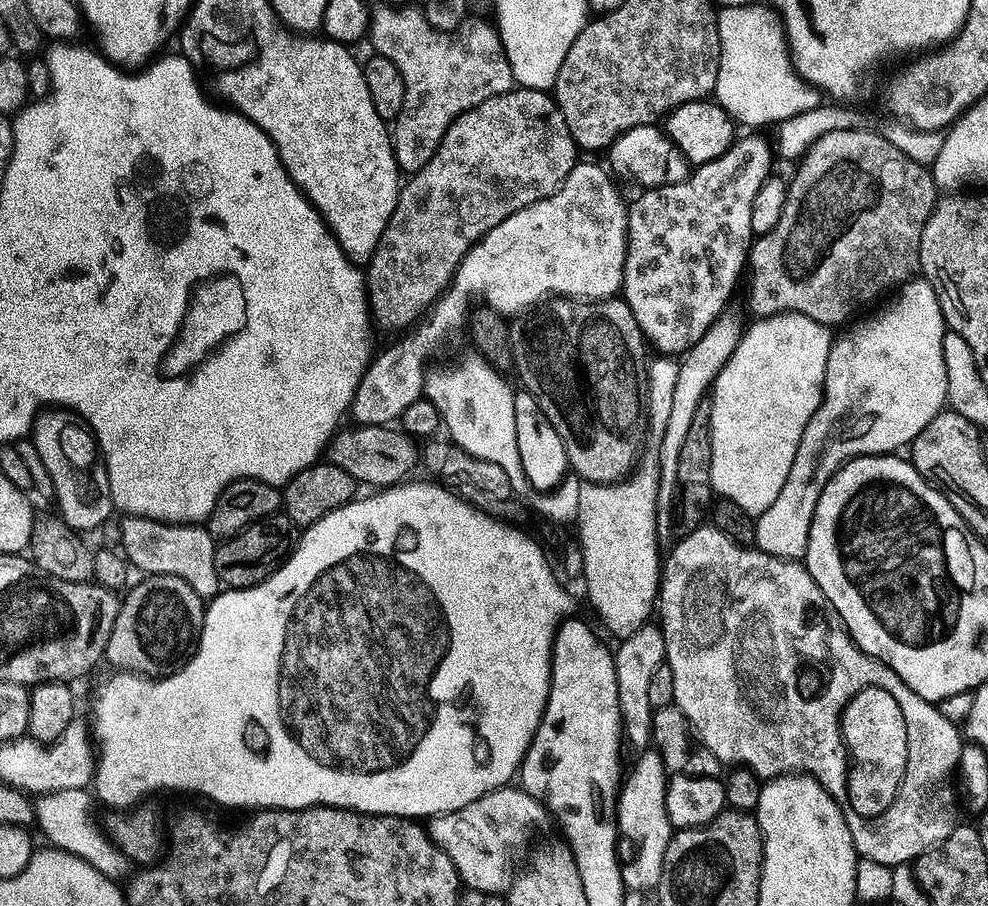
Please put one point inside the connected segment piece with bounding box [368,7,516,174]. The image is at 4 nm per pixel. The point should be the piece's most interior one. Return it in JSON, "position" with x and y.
{"position":[445,76]}

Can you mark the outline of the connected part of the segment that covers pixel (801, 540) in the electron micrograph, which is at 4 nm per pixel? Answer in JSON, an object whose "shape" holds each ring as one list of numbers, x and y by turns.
{"shape":[[916,278,905,284,895,295,894,299,896,300,889,306,888,310,884,310,864,321,833,343,830,358,827,360,827,372,824,379,824,402,820,404,820,408,815,412,814,418,810,420,810,425,806,426,806,431,799,443,798,452,795,454,794,466,791,467,790,475,777,501,774,502,773,506,770,506,770,510,757,517,756,540,754,544,759,551,770,554,779,560,805,561,808,557,813,516,817,512,818,502,821,500,826,486,832,481,833,477,850,461,857,460,859,457,893,455,902,451,900,450,902,448,907,449,918,438,918,435,922,434,922,430,926,430,930,422,939,416,941,412,945,411,949,394,949,379,946,377,945,360,945,338,948,333,948,327,944,320,937,295,927,280]]}

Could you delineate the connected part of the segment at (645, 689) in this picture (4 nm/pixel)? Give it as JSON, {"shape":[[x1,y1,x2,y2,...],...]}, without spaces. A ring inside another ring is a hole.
{"shape":[[649,622,644,628,638,630,632,637,626,637,619,645,620,649,615,649,616,673,618,674,618,702,620,703,620,717,624,719,627,743,632,743,636,750,644,750,653,743,652,738,652,718,654,709,650,704,649,691,653,683,654,674,660,667,666,664,668,655,666,654,666,638,663,628,655,623]]}

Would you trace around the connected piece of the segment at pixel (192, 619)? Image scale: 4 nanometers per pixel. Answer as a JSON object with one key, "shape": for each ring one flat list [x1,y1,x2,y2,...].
{"shape":[[148,576,141,580,136,589,133,587,127,593,129,596,123,597,106,660,120,672,163,678,172,675,193,655,204,628,206,600,182,578]]}

